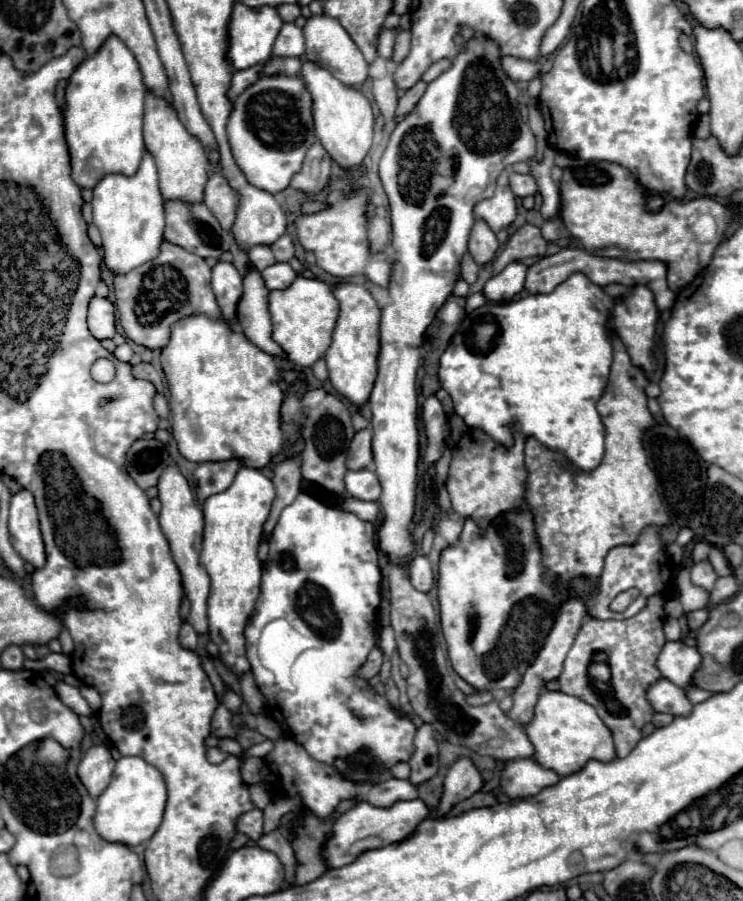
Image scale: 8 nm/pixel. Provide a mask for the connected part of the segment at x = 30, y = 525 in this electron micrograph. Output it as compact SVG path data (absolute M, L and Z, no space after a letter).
M21 489L13 493L9 505L9 535L15 551L29 561L35 569L45 565L45 547L39 531L37 507L33 501L33 493Z

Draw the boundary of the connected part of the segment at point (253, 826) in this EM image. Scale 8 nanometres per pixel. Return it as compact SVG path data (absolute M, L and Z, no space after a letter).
M253 809L253 811L245 813L245 815L241 815L239 821L237 821L237 831L245 833L253 841L259 841L261 835L263 835L263 811Z

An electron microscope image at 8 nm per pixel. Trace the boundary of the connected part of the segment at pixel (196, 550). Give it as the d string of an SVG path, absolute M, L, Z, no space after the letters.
M169 465L169 469L165 469L165 473L159 479L159 499L161 499L161 513L159 513L159 521L161 521L161 529L171 545L171 553L173 559L181 571L183 577L183 587L185 587L185 595L191 603L191 613L189 613L189 623L193 625L193 629L197 633L207 633L209 631L209 623L207 623L207 597L209 597L209 575L207 571L201 567L199 563L199 553L201 553L201 541L203 541L203 511L201 507L195 503L191 487L187 483L187 479L179 473L177 465Z

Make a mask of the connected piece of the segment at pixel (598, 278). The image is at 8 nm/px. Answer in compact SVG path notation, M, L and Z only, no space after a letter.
M561 249L555 255L539 259L537 263L533 263L527 269L525 289L529 293L551 293L559 283L563 283L573 273L583 273L595 285L601 285L601 287L609 285L609 283L621 283L621 285L627 285L627 287L629 285L637 285L637 283L647 285L653 291L655 305L659 309L671 309L673 303L675 303L675 293L667 287L667 279L665 279L667 267L665 267L665 263L661 263L661 261L643 261L643 259L623 261L623 259L613 259L613 257L597 257L597 255L591 255L585 249Z

